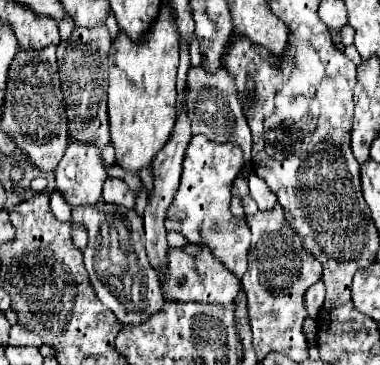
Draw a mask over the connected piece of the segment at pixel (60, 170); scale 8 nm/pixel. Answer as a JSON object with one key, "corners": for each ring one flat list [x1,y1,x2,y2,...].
{"corners":[[72,143,58,163,54,171,56,191,72,209,100,201,102,185,108,177,100,153,90,143]]}

